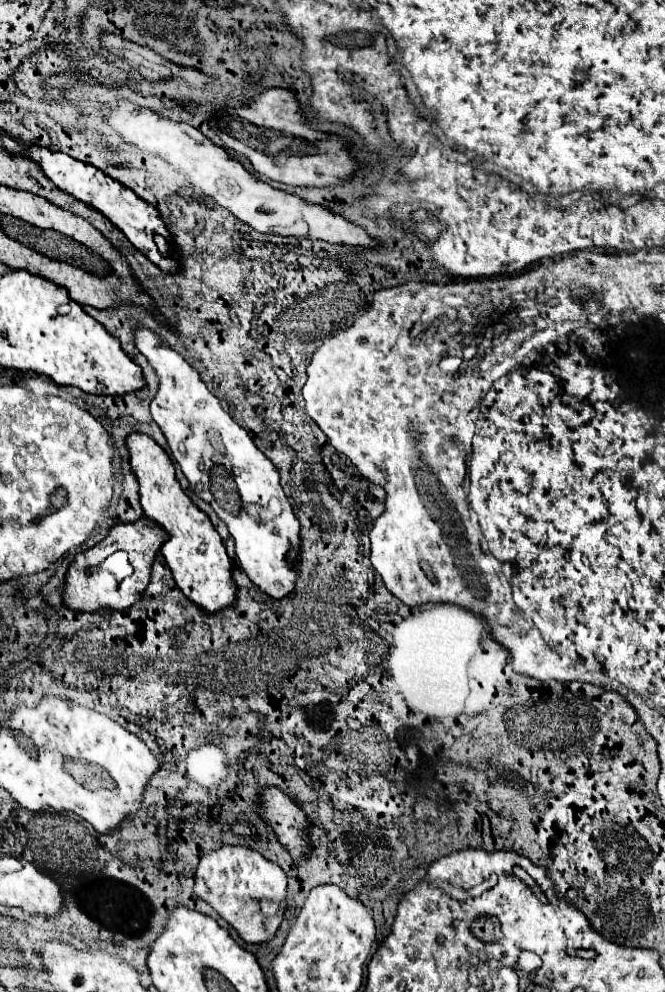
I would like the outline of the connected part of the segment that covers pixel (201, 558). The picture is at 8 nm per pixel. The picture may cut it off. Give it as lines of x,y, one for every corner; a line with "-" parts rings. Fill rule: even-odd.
133,433
131,437
127,437
127,447
131,453
133,473
139,481
141,507
147,517
151,517
169,533
169,541
163,543
161,553
171,569
177,587
191,603
195,603
205,613
217,613
221,609
233,607
237,589
223,539
211,525
209,517
199,507
195,507
181,489
179,481
175,479
175,467
169,455
143,433
-
199,545
207,545
205,553
199,553

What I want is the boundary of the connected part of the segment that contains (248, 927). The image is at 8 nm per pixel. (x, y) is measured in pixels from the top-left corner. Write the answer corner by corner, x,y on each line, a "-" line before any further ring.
221,847
217,851
205,853
195,873
193,893
209,903
247,943
267,943
275,937
283,915
263,915
261,901
285,899
287,877
271,861
267,861
259,851
249,847

